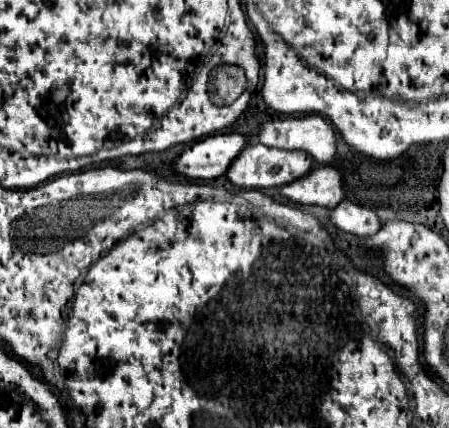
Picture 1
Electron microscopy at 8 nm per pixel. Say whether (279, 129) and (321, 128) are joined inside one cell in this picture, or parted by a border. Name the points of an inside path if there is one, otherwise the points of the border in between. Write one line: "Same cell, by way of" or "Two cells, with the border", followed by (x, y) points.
Same cell, by way of (322, 126)

